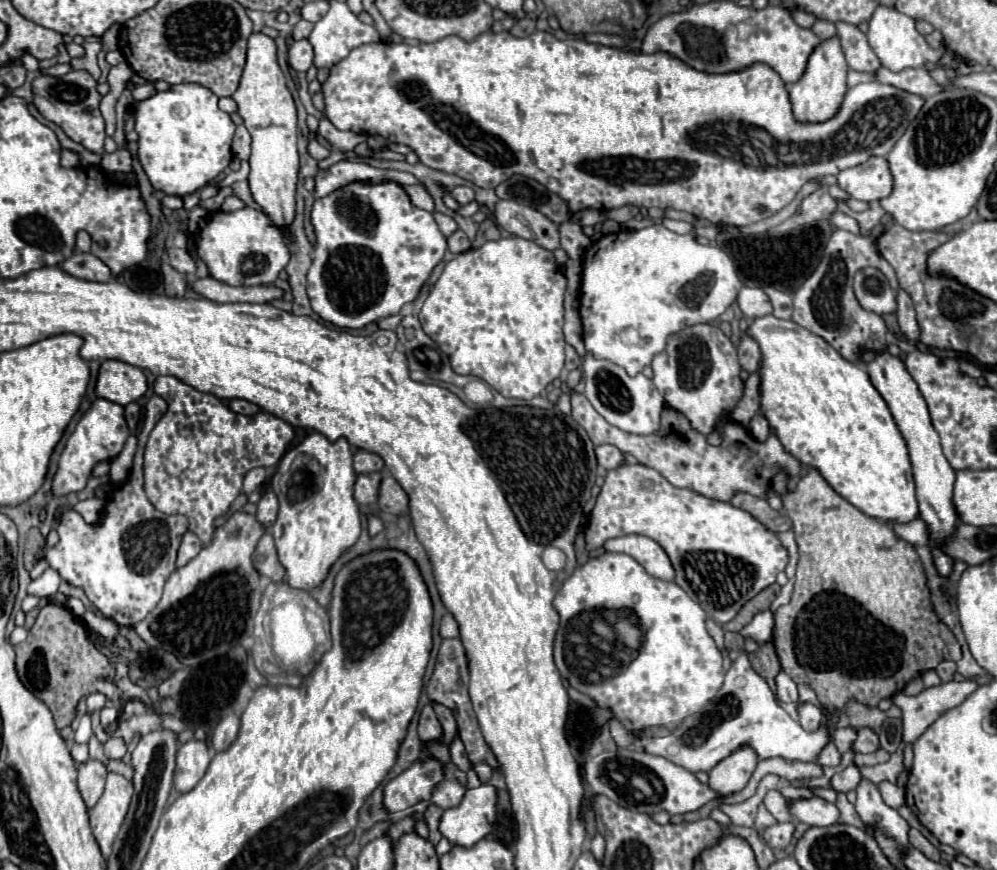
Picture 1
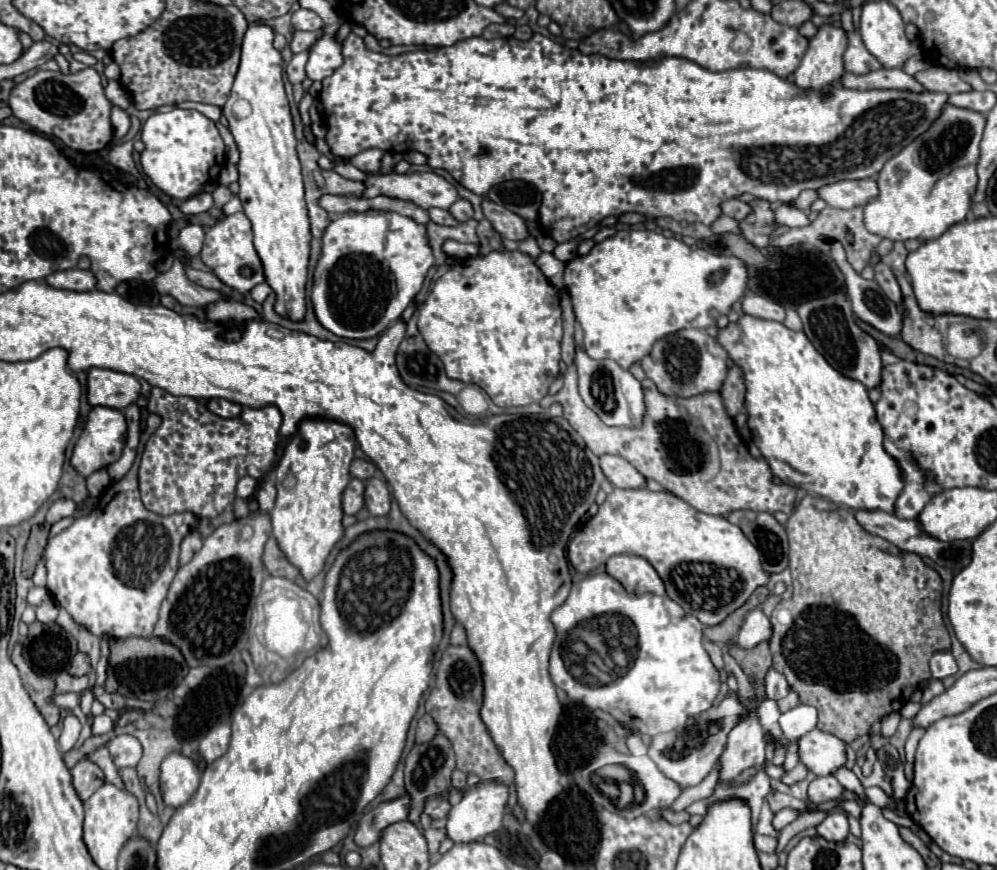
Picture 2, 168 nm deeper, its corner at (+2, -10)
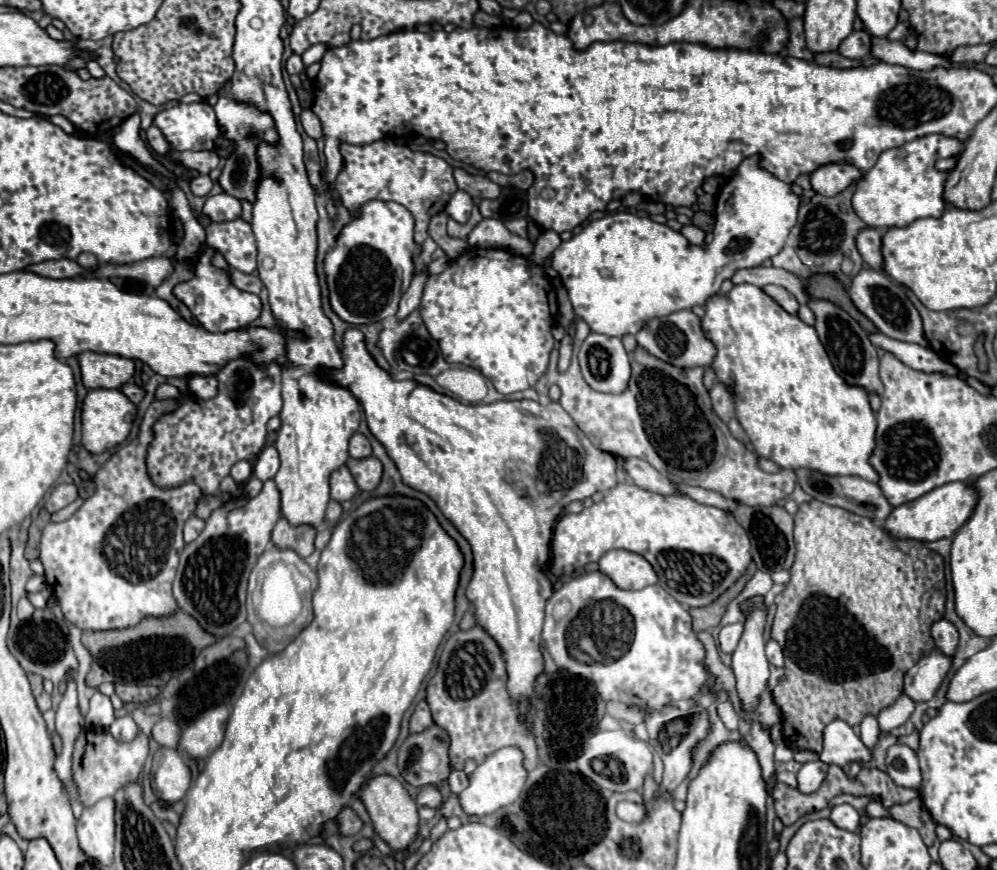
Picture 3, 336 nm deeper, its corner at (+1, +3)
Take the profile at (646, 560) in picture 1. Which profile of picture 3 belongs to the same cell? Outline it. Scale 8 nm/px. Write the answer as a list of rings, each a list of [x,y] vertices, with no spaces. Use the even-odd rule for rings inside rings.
[[[626,549],[608,551],[600,559],[600,571],[608,575],[620,589],[642,589],[658,583],[658,575],[652,565],[642,555]]]

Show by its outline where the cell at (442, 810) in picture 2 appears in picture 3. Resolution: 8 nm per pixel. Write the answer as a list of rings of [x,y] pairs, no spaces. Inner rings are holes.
[[[428,785],[428,787],[420,787],[418,797],[416,797],[418,805],[426,805],[426,807],[440,807],[442,805],[442,795],[436,787]]]

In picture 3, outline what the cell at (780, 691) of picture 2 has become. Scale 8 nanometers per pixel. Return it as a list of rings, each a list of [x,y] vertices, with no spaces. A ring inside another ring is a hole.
[[[772,639],[766,643],[766,657],[768,657],[770,665],[774,665],[774,667],[784,667],[782,649],[780,649],[780,645],[778,645],[776,641],[772,641]]]

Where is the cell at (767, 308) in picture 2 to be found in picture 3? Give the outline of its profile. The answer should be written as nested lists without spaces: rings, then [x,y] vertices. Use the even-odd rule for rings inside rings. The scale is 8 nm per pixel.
[[[766,285],[766,287],[762,287],[762,291],[764,291],[766,295],[770,295],[782,309],[786,309],[786,311],[792,313],[792,315],[796,315],[796,311],[798,311],[798,301],[796,301],[796,297],[794,297],[792,293],[788,293],[784,287]]]

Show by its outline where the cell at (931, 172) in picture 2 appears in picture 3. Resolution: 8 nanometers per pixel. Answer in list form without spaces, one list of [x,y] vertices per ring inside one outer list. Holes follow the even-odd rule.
[[[924,135],[894,149],[886,149],[878,163],[856,183],[854,211],[870,227],[906,227],[922,217],[940,217],[946,209],[944,183],[950,171],[934,167],[936,157],[960,157],[964,141],[950,135]]]

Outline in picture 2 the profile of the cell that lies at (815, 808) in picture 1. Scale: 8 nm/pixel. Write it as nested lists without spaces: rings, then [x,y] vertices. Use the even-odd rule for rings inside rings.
[[[833,810],[829,812],[829,816],[817,826],[819,836],[823,836],[825,840],[831,842],[843,842],[849,836],[849,822],[847,822],[847,814],[841,810]]]

